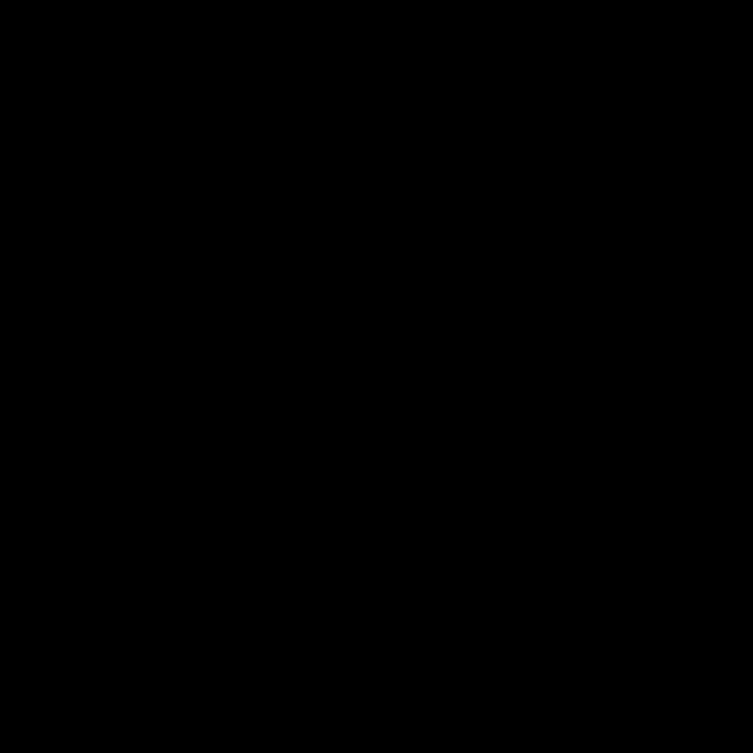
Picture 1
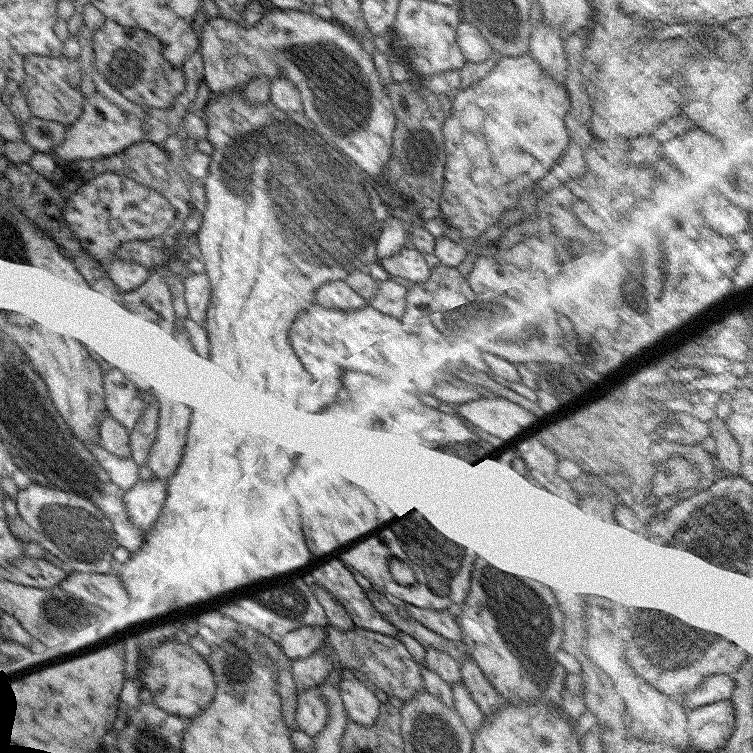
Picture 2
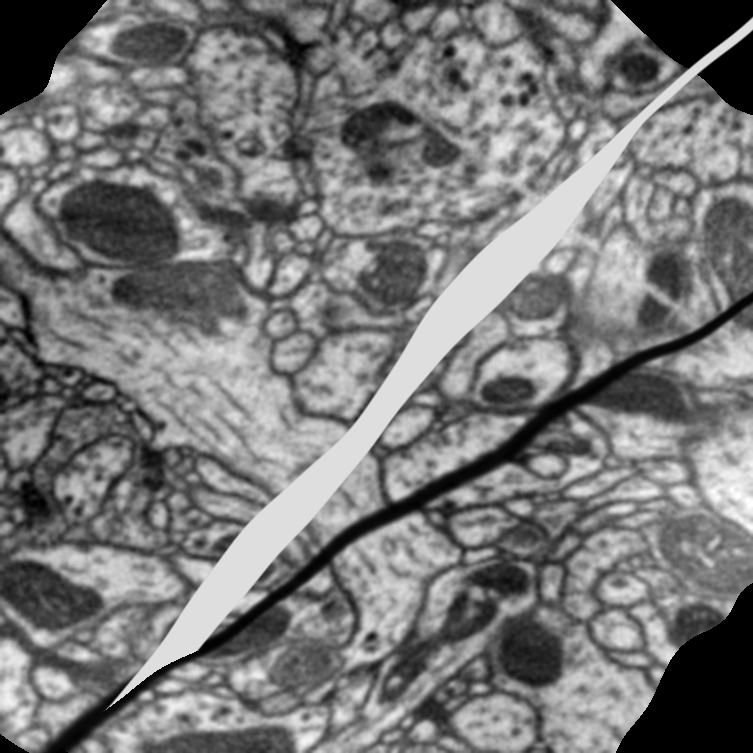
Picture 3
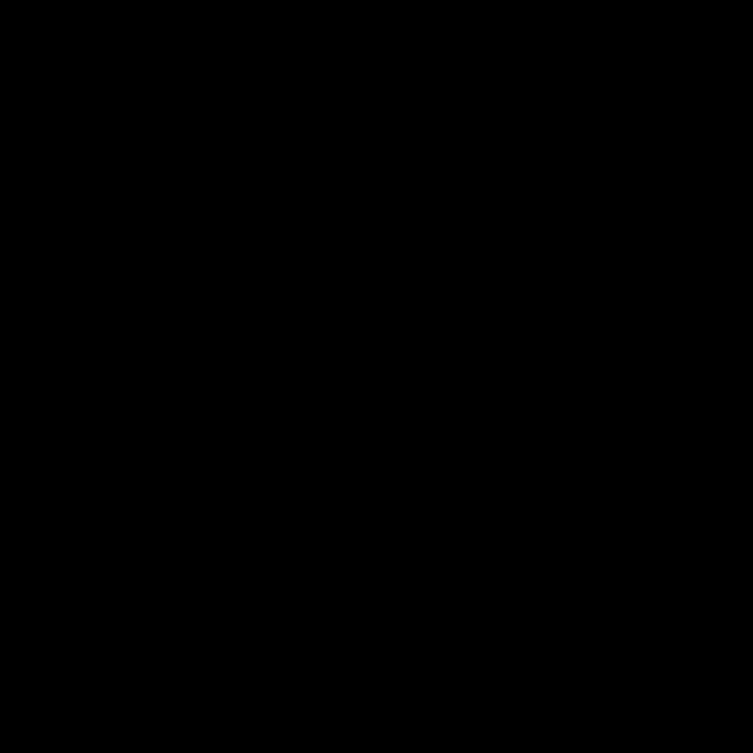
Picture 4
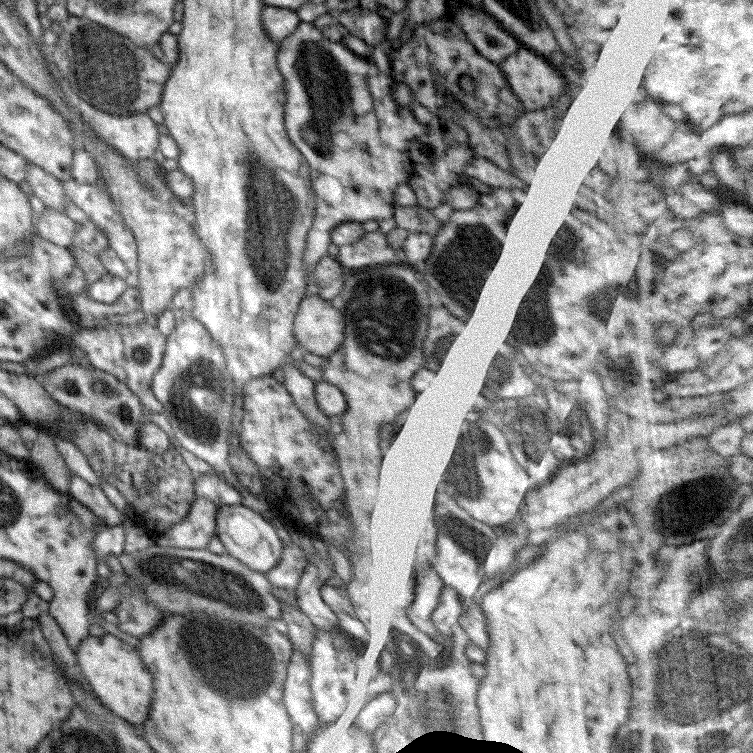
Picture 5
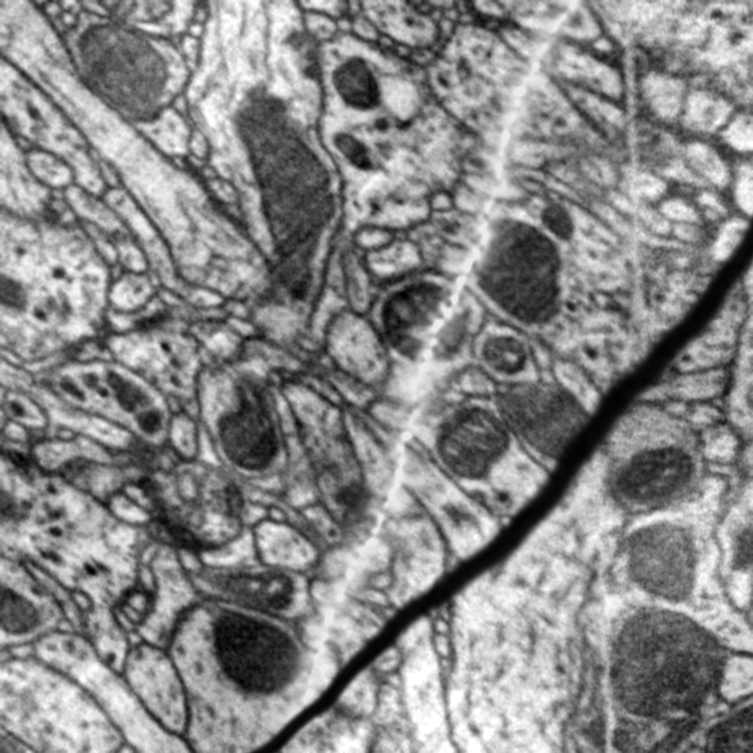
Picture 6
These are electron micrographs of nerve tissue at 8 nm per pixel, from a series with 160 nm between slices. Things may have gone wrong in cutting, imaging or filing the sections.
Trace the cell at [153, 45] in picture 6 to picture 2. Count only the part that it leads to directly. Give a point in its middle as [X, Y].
[131, 61]

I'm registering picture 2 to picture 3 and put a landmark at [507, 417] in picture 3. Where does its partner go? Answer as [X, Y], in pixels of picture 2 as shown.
[471, 437]

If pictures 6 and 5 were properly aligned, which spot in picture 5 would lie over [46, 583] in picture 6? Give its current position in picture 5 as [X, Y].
[10, 574]

